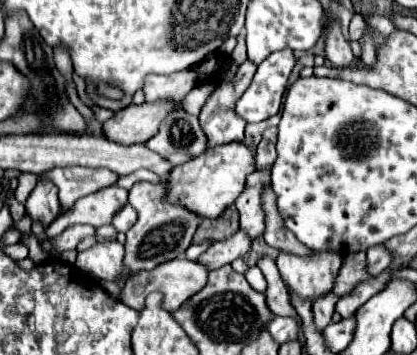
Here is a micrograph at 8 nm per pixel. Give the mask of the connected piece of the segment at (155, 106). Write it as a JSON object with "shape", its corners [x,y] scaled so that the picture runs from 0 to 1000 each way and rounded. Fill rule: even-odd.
{"shape":[[[379,282],[345,287],[336,299],[312,293],[307,304],[278,315],[273,332],[249,344],[249,383],[278,394],[283,406],[331,406],[374,383],[388,338],[417,310],[436,304],[436,287]]]}

